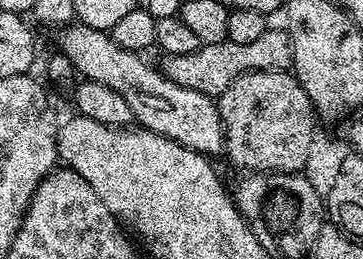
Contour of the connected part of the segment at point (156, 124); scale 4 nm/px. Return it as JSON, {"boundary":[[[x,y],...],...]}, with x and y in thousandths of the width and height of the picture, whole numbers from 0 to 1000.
{"boundary":[[[204,89],[176,100],[160,127],[168,131],[157,143],[154,185],[201,247],[204,286],[237,313],[284,320],[284,336],[306,336],[306,351],[339,367],[386,494],[413,498],[419,514],[449,521],[540,591],[590,598],[617,579],[620,494],[590,378],[526,351],[521,336],[493,336],[493,320],[471,320],[430,247],[408,251],[391,208],[328,181],[287,112]]]}

